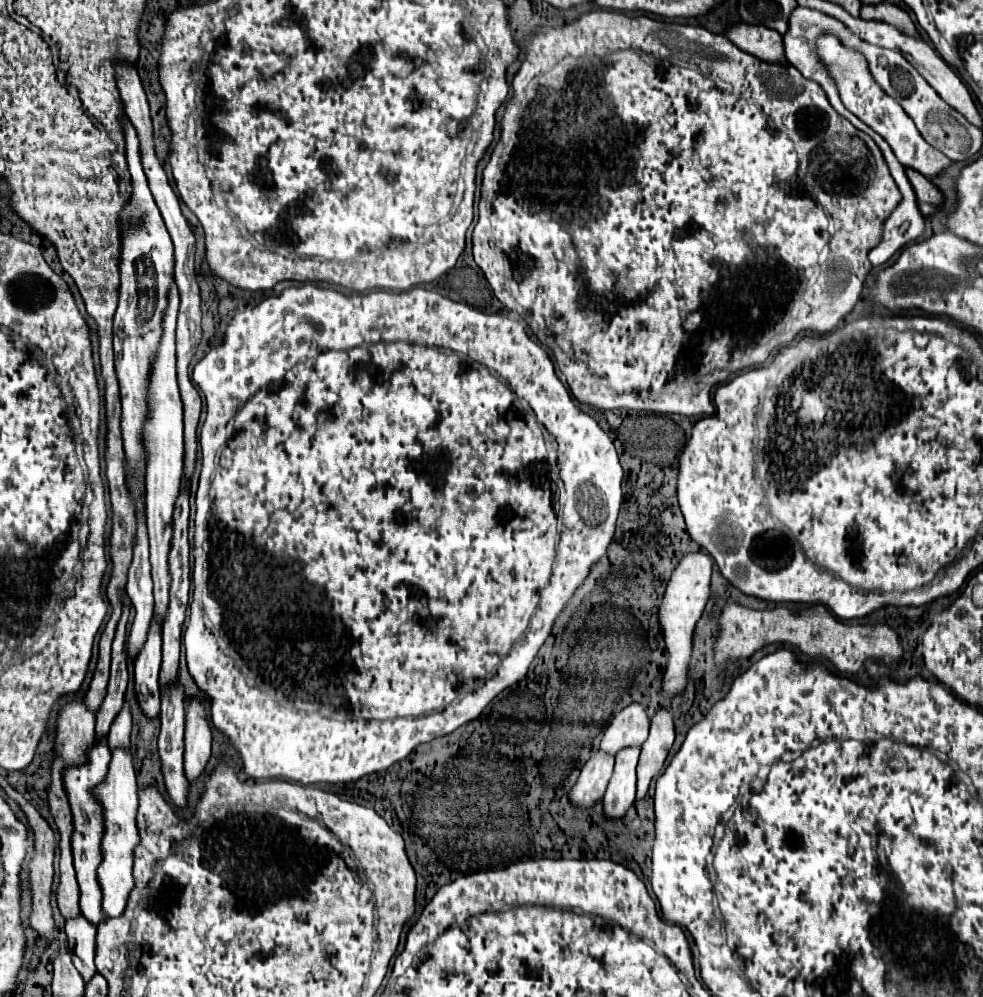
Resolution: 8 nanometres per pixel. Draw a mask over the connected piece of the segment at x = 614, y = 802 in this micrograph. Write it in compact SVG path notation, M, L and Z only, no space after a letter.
M625 747L615 755L615 771L609 781L607 793L603 797L605 815L609 817L623 817L625 811L635 801L635 767L639 761L641 747Z

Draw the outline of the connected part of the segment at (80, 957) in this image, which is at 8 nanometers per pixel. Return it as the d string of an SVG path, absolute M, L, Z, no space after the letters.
M77 915L77 917L69 917L65 921L65 933L69 939L69 949L73 953L73 963L77 967L77 971L83 975L85 981L89 981L89 977L95 975L95 933L97 927L85 919L85 915Z

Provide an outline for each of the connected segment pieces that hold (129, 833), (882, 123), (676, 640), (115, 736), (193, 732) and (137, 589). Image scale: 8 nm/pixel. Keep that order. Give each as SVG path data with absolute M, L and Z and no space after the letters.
M117 747L113 751L109 771L105 779L93 787L93 797L101 805L103 811L103 841L101 841L101 865L97 869L97 881L103 893L101 909L107 917L119 917L125 909L127 895L133 889L133 875L131 875L131 853L133 847L139 843L139 833L135 825L135 813L137 813L137 779L135 779L135 767L133 767L133 753L131 749Z
M823 33L817 37L815 41L815 53L817 57L823 61L823 67L827 69L827 73L831 73L839 97L843 101L843 105L857 115L865 125L869 125L873 131L877 131L893 149L895 157L905 165L911 167L915 171L919 171L925 177L933 177L937 175L941 169L945 169L951 159L945 157L939 149L933 149L917 131L913 119L903 111L903 107L897 103L897 99L891 99L873 79L867 59L863 57L863 53L859 53L857 49L849 49L845 47L835 35Z
M685 553L681 561L673 567L673 573L667 581L661 605L659 605L659 627L669 651L669 663L663 677L663 693L675 695L683 691L683 681L687 679L687 661L691 655L691 639L695 623L699 621L707 597L709 597L709 579L711 579L711 559L701 559L699 553Z
M125 703L119 715L115 717L115 723L111 725L109 735L107 735L111 749L115 745L129 745L129 733L131 733L131 711L129 711L129 703Z
M187 697L185 719L185 775L197 779L211 755L211 725L205 717L205 699Z
M143 493L143 507L135 513L137 529L135 529L135 543L133 543L133 563L129 567L127 579L127 595L137 611L129 639L127 651L131 657L139 653L143 645L143 637L147 635L147 625L153 617L153 581L151 581L151 565L149 565L149 541L147 541L147 525L145 525L145 493Z

